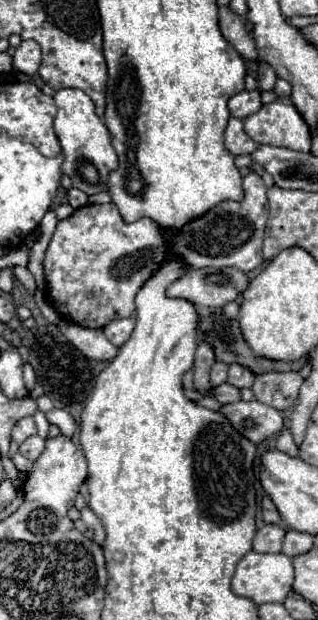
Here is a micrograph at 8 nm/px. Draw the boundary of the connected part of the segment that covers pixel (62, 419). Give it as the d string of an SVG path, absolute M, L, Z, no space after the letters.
M55 408L55 410L51 410L51 412L47 414L47 420L49 420L51 424L59 426L65 436L73 436L73 432L75 432L75 418L73 418L67 410L57 410L57 408Z

